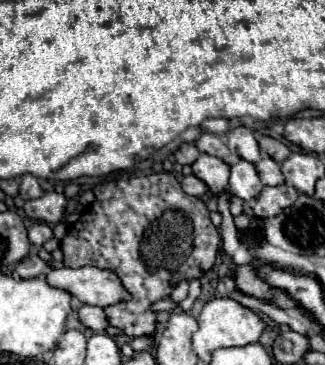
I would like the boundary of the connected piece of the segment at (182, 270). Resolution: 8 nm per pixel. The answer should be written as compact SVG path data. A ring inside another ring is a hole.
M166 171L106 181L96 185L92 191L96 201L60 241L64 265L74 269L82 265L94 265L116 271L124 287L132 293L132 299L106 307L110 325L120 327L132 337L152 335L156 329L156 315L148 311L150 305L158 299L166 299L178 283L178 277L190 281L214 265L218 247L222 243L220 233L212 225L210 211L204 201L184 193L178 179ZM128 207L138 221L146 223L144 229L128 229L124 225L124 211Z

